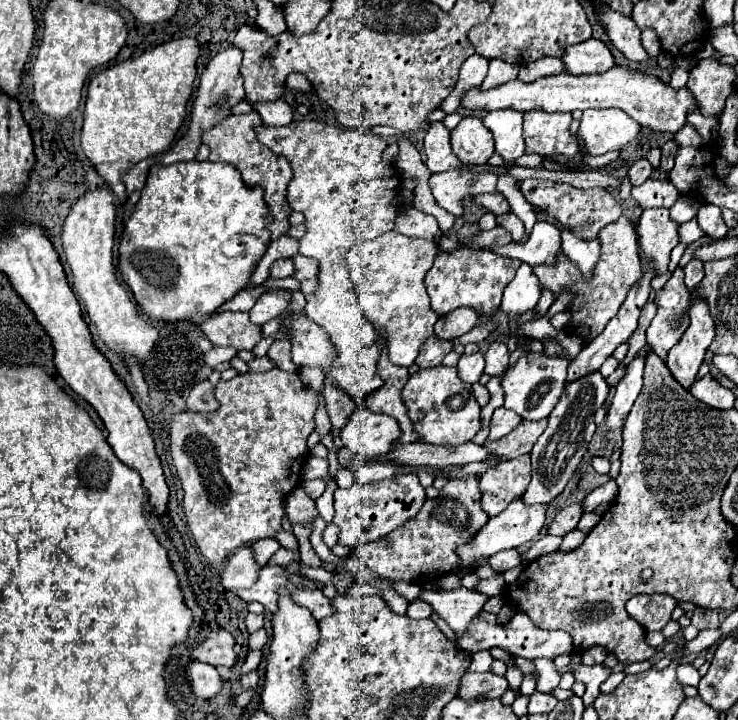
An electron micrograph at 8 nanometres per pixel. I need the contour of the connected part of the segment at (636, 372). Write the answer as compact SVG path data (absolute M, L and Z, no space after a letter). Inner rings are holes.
M642 347L642 351L636 355L636 359L628 365L626 377L616 385L614 391L614 399L610 403L608 409L608 417L606 417L606 431L614 431L620 429L624 425L626 415L630 413L640 389L642 389L642 371L644 371L644 357L650 351L650 347Z

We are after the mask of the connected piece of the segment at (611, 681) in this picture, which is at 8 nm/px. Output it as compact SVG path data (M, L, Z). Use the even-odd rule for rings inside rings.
M620 671L620 673L612 673L604 683L602 683L602 687L600 687L600 693L612 693L616 687L618 687L618 683L624 679L624 673Z

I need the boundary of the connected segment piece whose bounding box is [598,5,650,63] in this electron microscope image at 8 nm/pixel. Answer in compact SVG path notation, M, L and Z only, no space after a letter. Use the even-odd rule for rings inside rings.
M606 5L598 9L598 15L600 15L600 21L606 25L606 33L610 41L614 43L618 51L624 53L626 59L636 61L636 63L646 63L650 59L642 47L640 29L630 17L624 17Z

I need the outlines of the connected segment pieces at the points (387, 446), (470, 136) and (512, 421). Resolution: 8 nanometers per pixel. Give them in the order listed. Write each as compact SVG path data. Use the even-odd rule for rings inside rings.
M356 409L340 433L344 447L360 457L388 453L400 439L398 421L388 415L372 413L370 409Z
M464 117L450 135L452 151L462 163L482 165L494 153L494 139L478 117Z
M506 407L496 409L496 411L494 411L494 417L492 417L492 421L490 421L490 435L488 435L488 439L490 439L490 441L498 441L500 437L508 435L514 427L518 427L520 421L522 421L522 419L520 419L514 411L510 411L510 409L506 409Z

